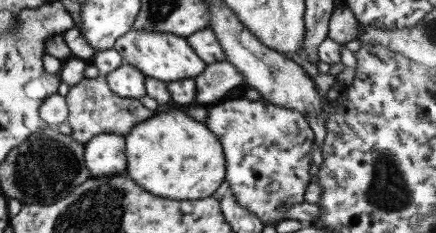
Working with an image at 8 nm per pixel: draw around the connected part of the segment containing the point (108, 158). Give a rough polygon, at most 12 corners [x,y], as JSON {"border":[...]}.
{"border":[[101,133],[83,149],[91,177],[123,173],[123,135]]}

